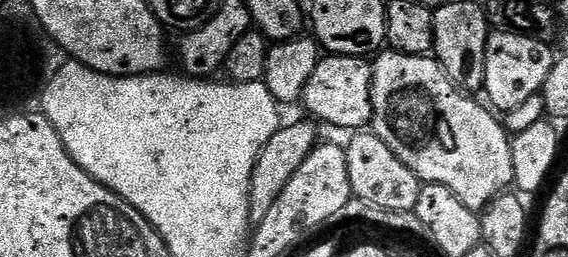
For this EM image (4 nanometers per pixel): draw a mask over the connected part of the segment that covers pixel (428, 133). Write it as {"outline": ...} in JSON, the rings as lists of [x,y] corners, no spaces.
{"outline":[[[382,52],[373,59],[372,65],[372,133],[380,136],[380,140],[384,140],[384,144],[396,152],[397,158],[416,172],[422,183],[435,182],[448,188],[460,200],[460,204],[464,204],[464,208],[475,212],[485,210],[493,198],[511,189],[514,180],[511,135],[498,118],[493,118],[495,115],[485,105],[482,107],[474,99],[477,97],[458,89],[437,58]]]}

